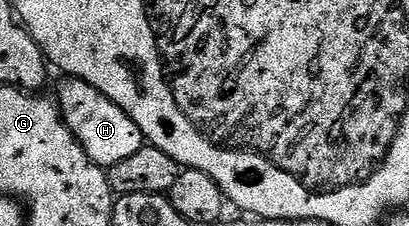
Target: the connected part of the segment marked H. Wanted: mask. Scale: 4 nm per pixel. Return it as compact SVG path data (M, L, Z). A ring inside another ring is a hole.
M67 77L59 85L59 97L57 96L57 108L63 116L63 122L69 127L69 131L81 143L85 155L93 163L110 167L121 163L121 159L129 159L129 155L137 155L145 144L141 127L117 107L97 87L85 83L76 77Z

